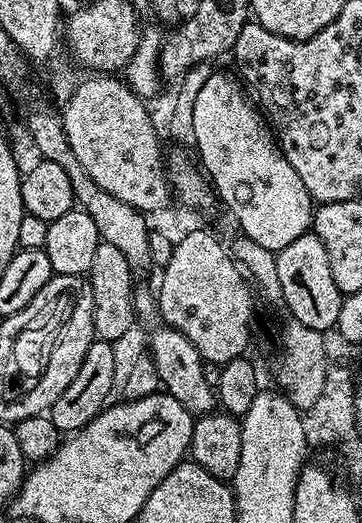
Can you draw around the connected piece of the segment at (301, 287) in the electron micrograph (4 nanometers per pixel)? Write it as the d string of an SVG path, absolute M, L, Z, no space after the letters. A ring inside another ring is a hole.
M306 233L295 237L291 245L284 247L282 251L276 252L280 284L283 287L285 307L290 311L292 318L303 325L310 326L322 333L336 328L339 309L341 308L342 294L339 285L335 285L335 277L331 277L331 261L327 261L327 249L323 241L317 235Z

